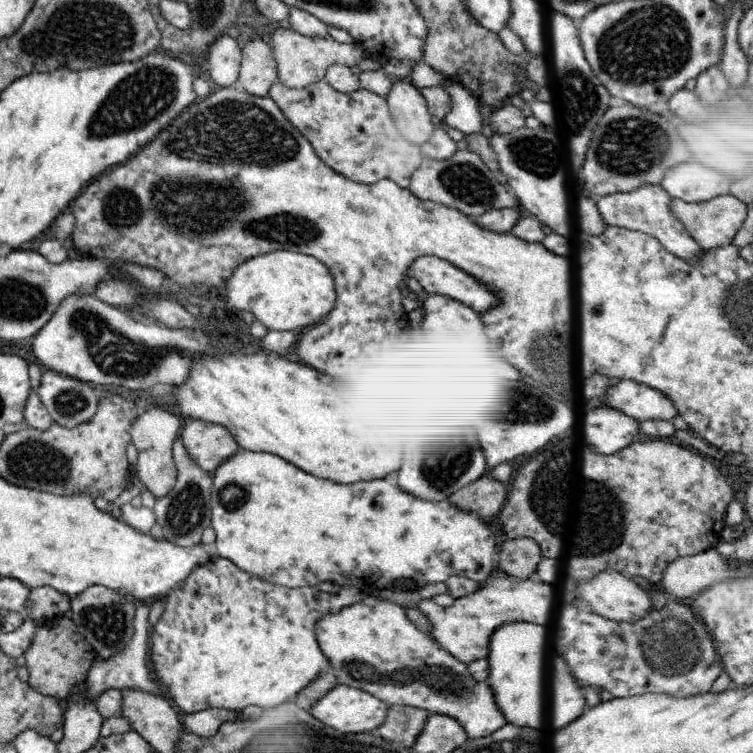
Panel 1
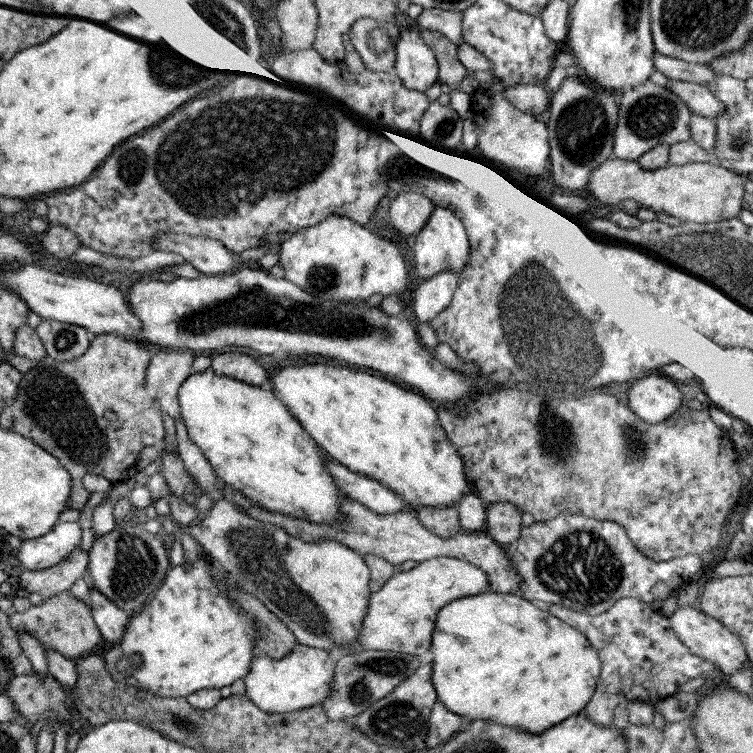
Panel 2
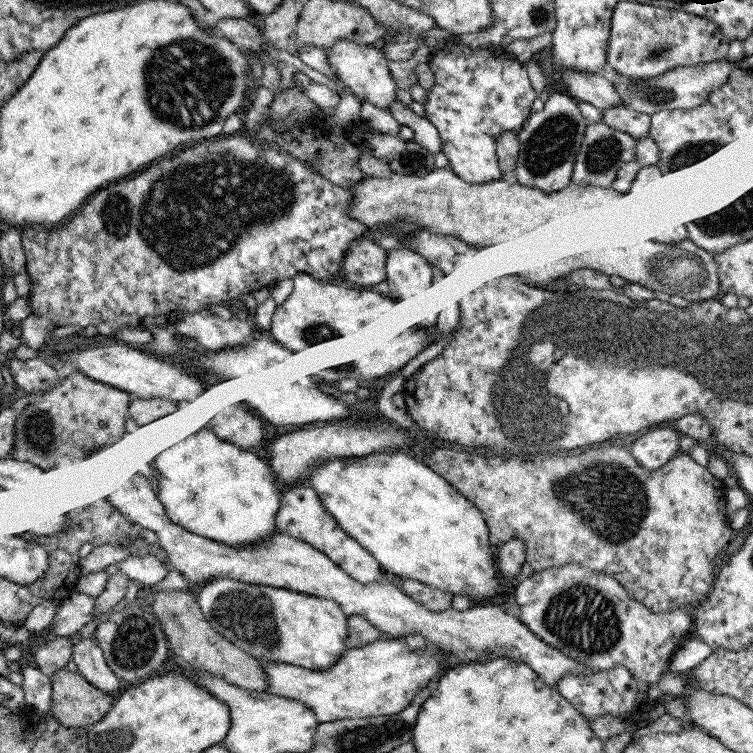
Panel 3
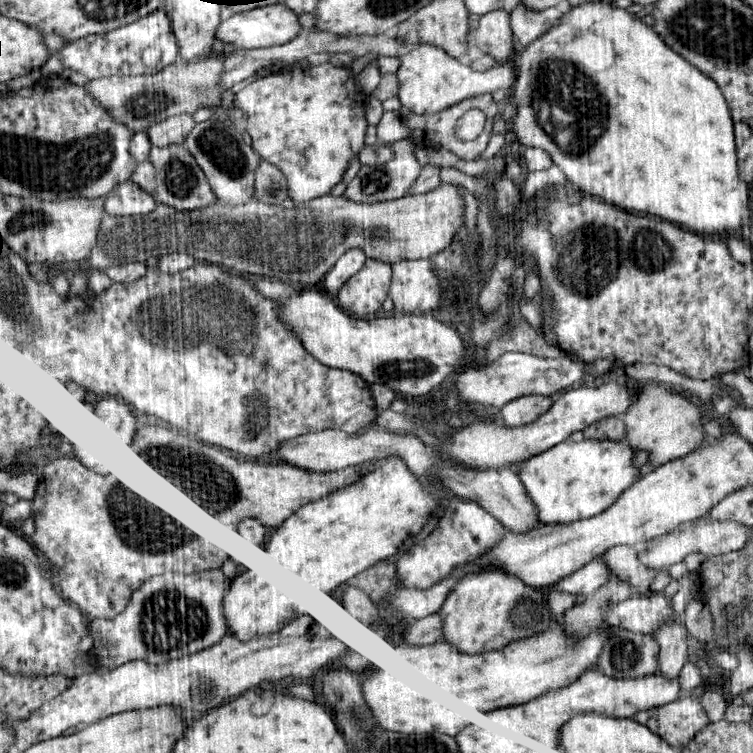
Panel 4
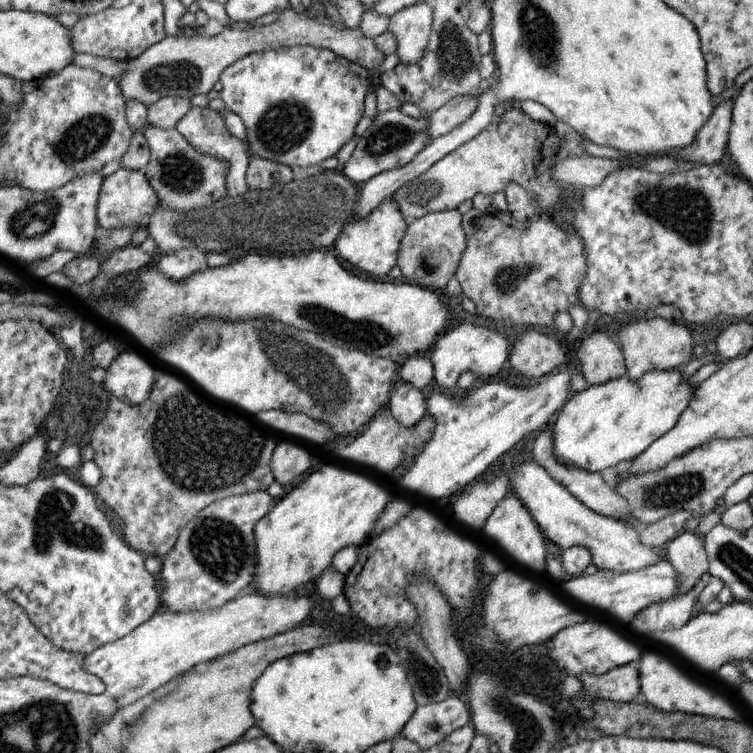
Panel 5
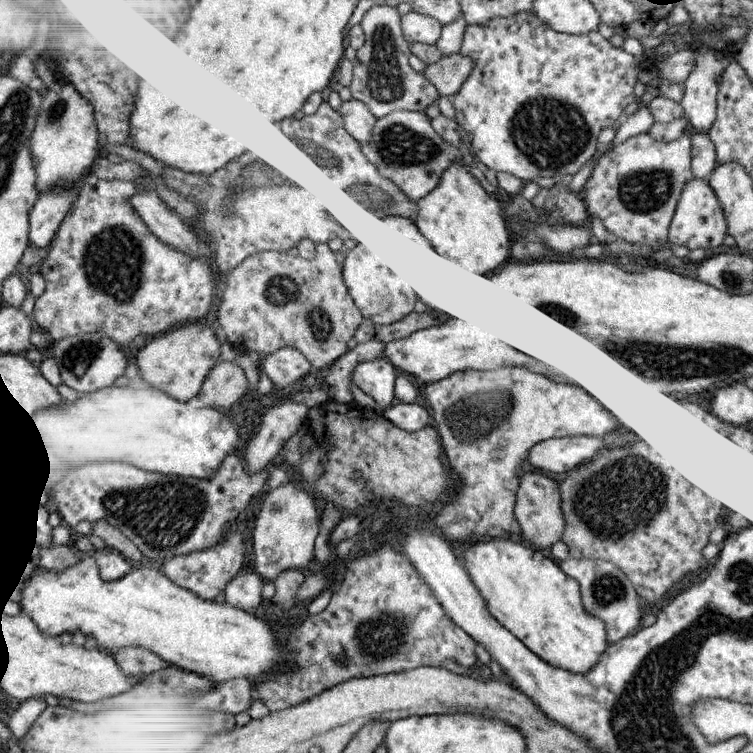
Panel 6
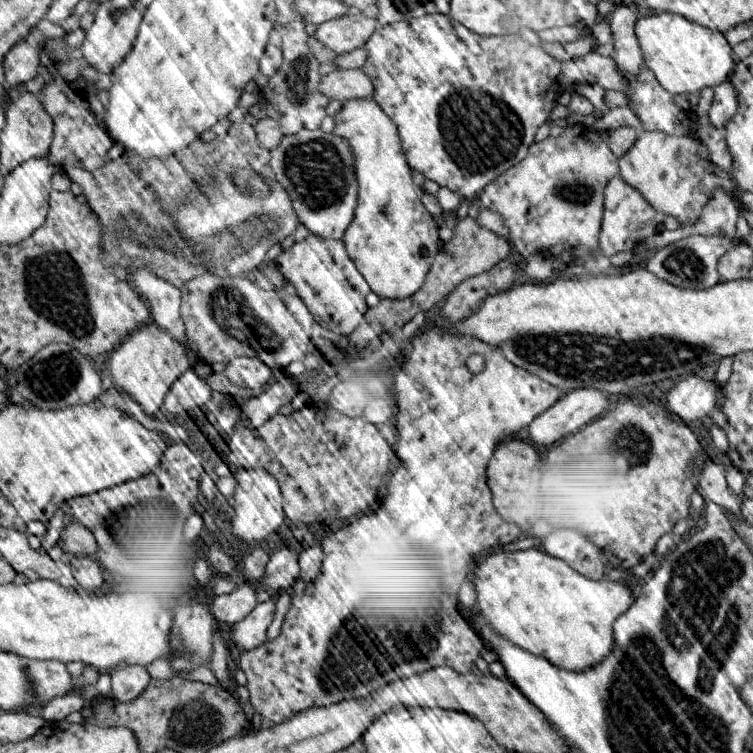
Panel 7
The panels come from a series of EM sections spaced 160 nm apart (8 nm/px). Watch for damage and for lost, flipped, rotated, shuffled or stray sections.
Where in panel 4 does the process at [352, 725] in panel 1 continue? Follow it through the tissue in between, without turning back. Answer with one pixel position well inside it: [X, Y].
[531, 731]

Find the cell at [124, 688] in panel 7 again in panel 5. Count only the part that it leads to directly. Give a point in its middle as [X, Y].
[671, 616]

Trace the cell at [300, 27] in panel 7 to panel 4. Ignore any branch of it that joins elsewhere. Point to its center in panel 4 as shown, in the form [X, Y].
[438, 130]

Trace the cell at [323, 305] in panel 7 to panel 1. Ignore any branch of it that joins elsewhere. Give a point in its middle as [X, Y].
[437, 276]

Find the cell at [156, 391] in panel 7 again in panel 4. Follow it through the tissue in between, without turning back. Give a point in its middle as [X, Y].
[660, 421]

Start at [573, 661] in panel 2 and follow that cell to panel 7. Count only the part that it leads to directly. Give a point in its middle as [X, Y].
[428, 747]

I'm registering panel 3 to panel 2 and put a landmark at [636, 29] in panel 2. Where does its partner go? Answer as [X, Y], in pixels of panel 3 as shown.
[595, 69]

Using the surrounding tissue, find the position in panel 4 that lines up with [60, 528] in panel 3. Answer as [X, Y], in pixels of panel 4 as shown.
[709, 542]

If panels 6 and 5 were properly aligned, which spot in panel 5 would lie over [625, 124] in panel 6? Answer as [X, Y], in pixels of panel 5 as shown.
[213, 110]

